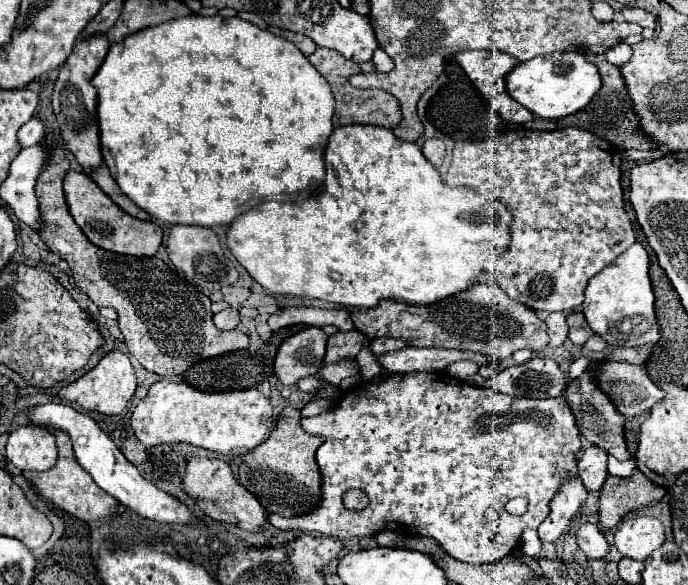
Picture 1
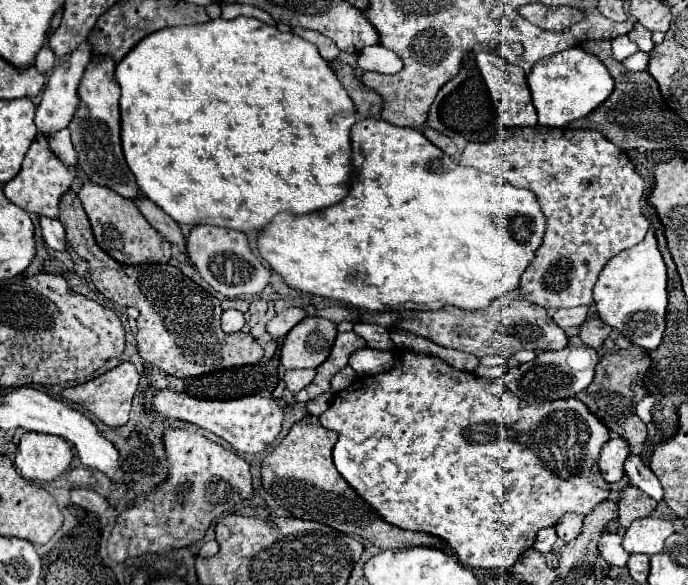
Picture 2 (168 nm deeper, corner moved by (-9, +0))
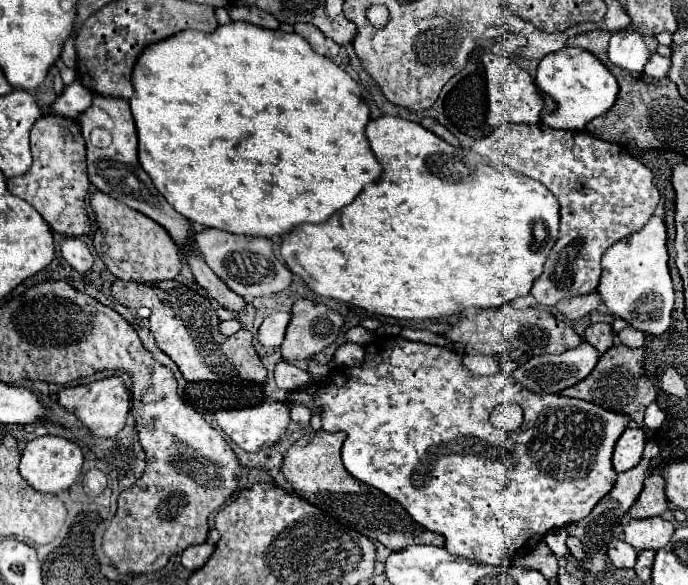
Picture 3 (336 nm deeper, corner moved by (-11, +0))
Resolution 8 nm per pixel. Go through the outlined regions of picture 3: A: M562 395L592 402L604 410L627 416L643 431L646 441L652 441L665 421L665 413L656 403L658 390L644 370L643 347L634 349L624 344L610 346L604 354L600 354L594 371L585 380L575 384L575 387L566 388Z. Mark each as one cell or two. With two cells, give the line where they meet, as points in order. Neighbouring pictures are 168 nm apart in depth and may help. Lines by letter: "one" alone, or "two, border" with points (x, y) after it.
A: two, border (655, 401), (643, 411), (643, 422), (655, 431)

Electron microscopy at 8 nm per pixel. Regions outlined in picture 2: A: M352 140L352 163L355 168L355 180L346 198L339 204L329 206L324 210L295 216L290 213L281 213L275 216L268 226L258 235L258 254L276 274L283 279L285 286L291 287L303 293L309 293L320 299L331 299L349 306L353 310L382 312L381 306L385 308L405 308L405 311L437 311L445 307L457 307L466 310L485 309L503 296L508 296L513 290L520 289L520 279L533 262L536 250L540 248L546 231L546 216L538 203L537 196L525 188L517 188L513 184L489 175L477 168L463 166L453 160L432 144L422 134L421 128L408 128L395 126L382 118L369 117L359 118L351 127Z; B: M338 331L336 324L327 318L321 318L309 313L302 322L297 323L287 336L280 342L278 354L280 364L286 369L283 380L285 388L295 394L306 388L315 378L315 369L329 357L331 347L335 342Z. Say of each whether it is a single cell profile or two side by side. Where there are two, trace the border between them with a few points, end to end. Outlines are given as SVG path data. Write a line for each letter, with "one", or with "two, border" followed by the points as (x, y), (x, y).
A: one
B: two, border (314, 369), (295, 368), (286, 370)

